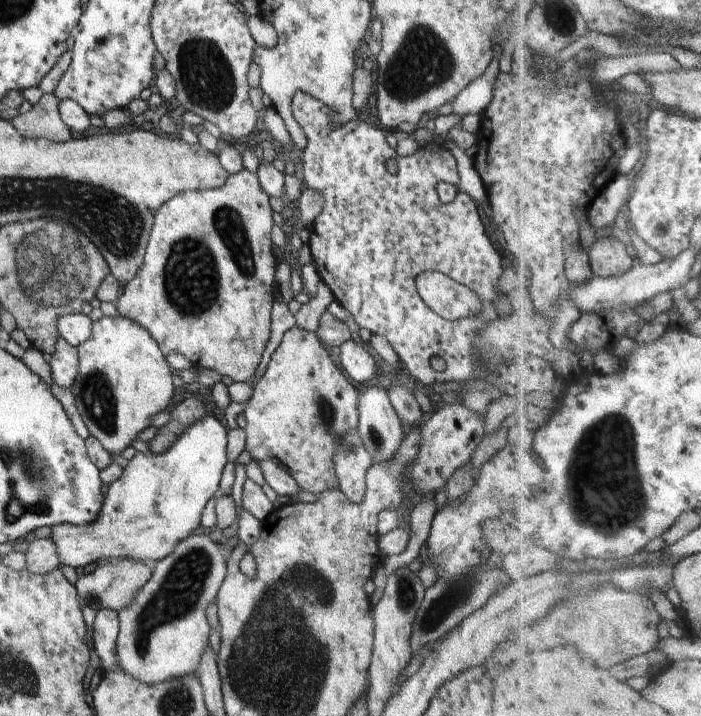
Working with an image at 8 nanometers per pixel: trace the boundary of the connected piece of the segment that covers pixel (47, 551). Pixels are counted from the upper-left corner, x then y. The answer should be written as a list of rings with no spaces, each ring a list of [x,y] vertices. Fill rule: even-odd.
[[[50,538],[32,540],[25,553],[27,570],[32,574],[43,575],[61,565],[58,550]]]

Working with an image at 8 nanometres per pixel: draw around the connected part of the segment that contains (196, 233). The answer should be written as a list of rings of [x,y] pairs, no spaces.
[[[246,168],[236,174],[229,175],[226,179],[226,184],[222,188],[199,190],[198,192],[196,190],[194,192],[180,192],[178,196],[173,196],[156,211],[142,266],[138,270],[138,274],[123,286],[122,295],[114,301],[117,314],[122,318],[134,320],[134,324],[138,324],[146,332],[150,332],[150,336],[154,337],[154,342],[158,344],[158,348],[160,348],[165,357],[170,352],[180,353],[186,356],[198,370],[203,368],[214,370],[222,377],[228,376],[228,378],[232,378],[234,382],[250,380],[262,360],[264,348],[266,348],[270,338],[271,310],[274,306],[276,295],[274,274],[277,261],[272,252],[271,232],[272,226],[274,226],[272,212],[269,196],[262,190],[257,173],[250,172]]]

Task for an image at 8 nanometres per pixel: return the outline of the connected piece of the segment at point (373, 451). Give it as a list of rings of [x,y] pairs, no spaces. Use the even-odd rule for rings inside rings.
[[[370,386],[366,392],[359,395],[358,412],[357,431],[362,438],[362,446],[366,448],[368,456],[372,458],[372,466],[374,464],[386,464],[388,460],[394,460],[394,454],[398,452],[400,444],[404,442],[407,428],[398,418],[386,390],[382,386]]]

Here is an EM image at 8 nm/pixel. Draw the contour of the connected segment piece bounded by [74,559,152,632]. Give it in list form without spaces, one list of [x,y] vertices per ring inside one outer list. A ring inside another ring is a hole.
[[[116,559],[110,562],[98,563],[94,572],[81,578],[78,577],[74,588],[76,588],[79,596],[79,604],[87,632],[94,628],[95,618],[100,610],[108,609],[119,613],[124,608],[128,608],[134,602],[136,592],[150,580],[151,576],[152,571],[142,561]]]

